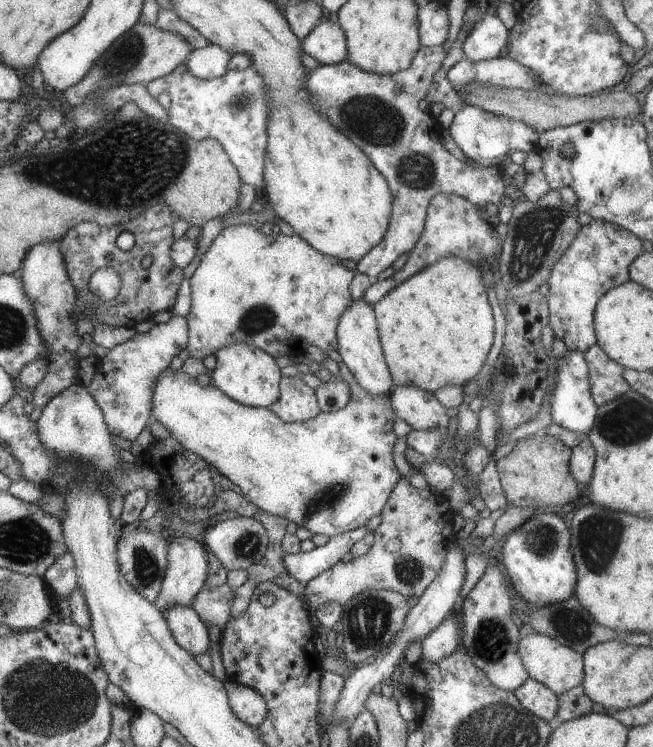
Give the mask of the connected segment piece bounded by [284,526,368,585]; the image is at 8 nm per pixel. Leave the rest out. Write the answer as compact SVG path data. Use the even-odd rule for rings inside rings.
M362 526L352 531L344 531L320 547L309 552L285 554L284 562L288 573L302 585L334 566L351 547L361 539L368 528Z

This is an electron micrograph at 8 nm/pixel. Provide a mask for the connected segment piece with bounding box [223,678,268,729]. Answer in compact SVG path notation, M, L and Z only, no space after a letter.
M227 678L223 683L232 712L244 724L253 726L255 729L260 726L268 714L268 705L262 695L232 679Z

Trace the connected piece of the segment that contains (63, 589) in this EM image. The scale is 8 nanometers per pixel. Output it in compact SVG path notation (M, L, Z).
M68 549L49 566L43 579L60 598L70 596L77 589L75 559Z

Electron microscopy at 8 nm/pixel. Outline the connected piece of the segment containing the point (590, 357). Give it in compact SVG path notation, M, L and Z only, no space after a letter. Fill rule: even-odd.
M597 344L587 350L584 358L588 363L590 392L597 407L631 389L623 377L624 367L614 362Z

